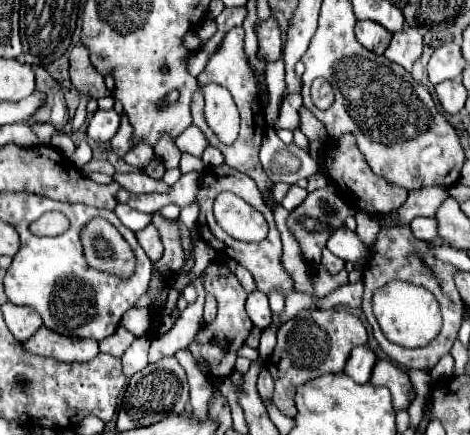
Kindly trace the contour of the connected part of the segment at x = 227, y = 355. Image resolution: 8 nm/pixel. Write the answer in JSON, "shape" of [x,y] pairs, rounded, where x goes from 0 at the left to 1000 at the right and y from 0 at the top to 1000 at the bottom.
{"shape":[[[447,607],[438,616],[438,630],[434,630],[434,662],[443,676],[451,676],[464,694],[464,722],[460,722],[460,736],[447,740],[447,745],[434,745],[417,777],[400,791],[400,805],[413,814],[417,832],[438,846],[430,851],[430,860],[443,869],[443,874],[477,874],[494,860],[494,846],[498,846],[498,832],[502,832],[502,805],[511,795],[519,795],[532,759],[540,754],[536,736],[528,731],[523,713],[519,713],[519,694],[528,685],[528,676],[519,671],[519,662],[511,657],[506,639],[485,621],[481,607]]]}

